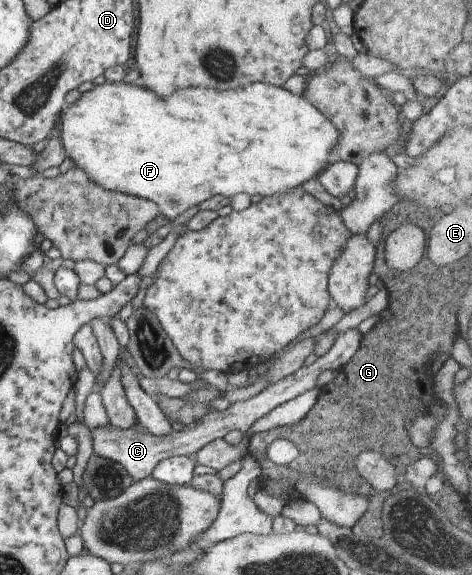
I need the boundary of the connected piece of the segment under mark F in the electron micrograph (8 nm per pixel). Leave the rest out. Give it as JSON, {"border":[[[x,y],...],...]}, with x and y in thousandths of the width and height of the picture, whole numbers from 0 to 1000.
{"border":[[[210,139],[201,150],[184,160],[176,160],[155,181],[144,181],[138,191],[129,191],[129,198],[119,205],[121,230],[129,224],[129,247],[136,268],[155,283],[153,290],[172,294],[180,306],[206,325],[214,325],[225,332],[256,336],[299,343],[335,358],[337,369],[362,383],[373,379],[383,369],[396,365],[409,355],[422,355],[434,346],[464,339],[483,343],[494,337],[549,337],[549,341],[568,343],[574,339],[593,339],[604,332],[625,332],[629,325],[638,325],[638,317],[653,310],[667,310],[678,304],[678,296],[686,294],[701,282],[701,264],[712,249],[714,237],[722,237],[722,230],[706,219],[706,212],[697,209],[684,197],[674,195],[672,188],[655,174],[646,174],[646,167],[621,167],[617,160],[608,160],[600,153],[585,150],[581,144],[536,144],[528,146],[528,153],[498,153],[498,157],[447,157],[447,153],[383,153],[375,160],[367,160],[362,167],[354,167],[350,174],[324,167],[324,160],[316,160],[311,153],[294,153],[286,146],[261,146]]]}

